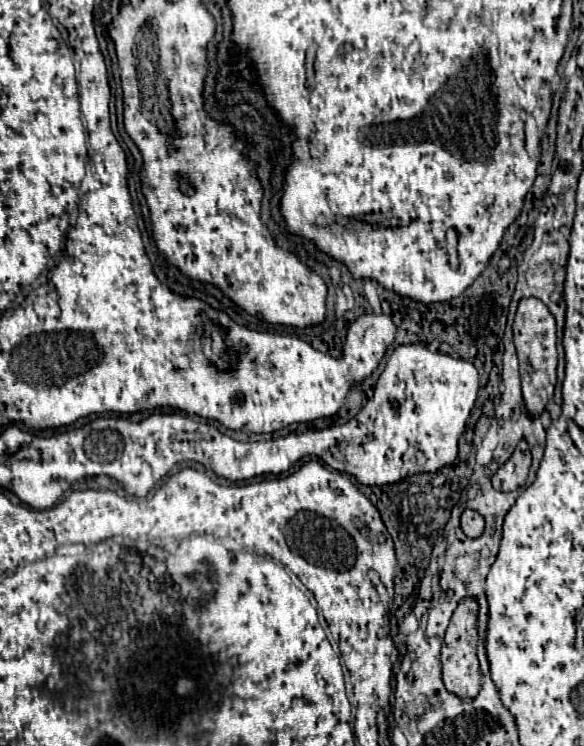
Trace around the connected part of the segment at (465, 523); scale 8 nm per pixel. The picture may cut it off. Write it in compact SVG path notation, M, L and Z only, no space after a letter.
M466 509L462 513L460 523L462 523L462 529L464 529L464 533L468 537L480 537L480 533L484 531L484 519L482 519L482 515L476 513L476 511L472 511L472 509Z

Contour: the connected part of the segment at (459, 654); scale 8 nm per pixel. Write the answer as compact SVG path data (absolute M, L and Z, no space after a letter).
M464 597L458 607L452 613L450 625L446 629L446 637L442 643L442 677L444 685L450 693L462 697L462 699L472 699L480 691L480 667L478 667L478 657L476 657L476 647L478 647L478 611L480 605L474 597Z

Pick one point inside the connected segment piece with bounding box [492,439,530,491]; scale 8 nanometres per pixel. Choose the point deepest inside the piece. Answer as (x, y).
(513, 473)

